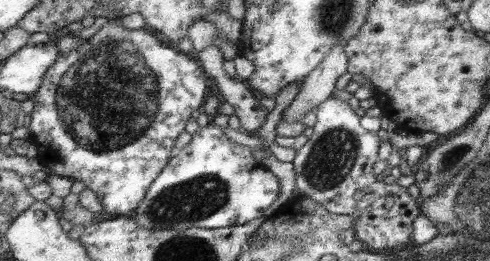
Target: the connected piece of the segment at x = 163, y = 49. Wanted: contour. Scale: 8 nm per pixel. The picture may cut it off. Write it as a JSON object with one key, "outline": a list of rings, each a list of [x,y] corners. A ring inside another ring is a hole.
{"outline":[[[116,16],[116,18],[108,18],[109,22],[104,25],[104,27],[101,27],[95,35],[85,41],[81,40],[81,43],[79,47],[77,47],[77,50],[73,50],[69,53],[62,53],[62,55],[57,59],[57,62],[55,65],[52,66],[51,69],[48,70],[47,76],[44,77],[44,82],[41,85],[41,88],[39,92],[33,94],[35,108],[31,114],[31,121],[29,122],[29,129],[32,133],[32,138],[35,144],[38,146],[38,153],[35,157],[37,157],[38,161],[41,161],[41,164],[43,165],[43,173],[53,172],[53,174],[71,179],[72,181],[82,181],[86,184],[86,188],[93,189],[100,198],[100,201],[102,202],[104,211],[107,212],[107,214],[115,214],[115,216],[121,216],[123,214],[125,215],[133,215],[135,210],[139,208],[140,204],[143,202],[144,198],[147,196],[147,192],[149,188],[152,186],[152,182],[156,180],[156,178],[163,172],[163,170],[168,166],[168,162],[170,161],[169,158],[171,158],[171,150],[175,150],[173,144],[175,144],[175,140],[177,140],[177,137],[185,130],[185,122],[191,118],[191,114],[193,114],[193,110],[200,109],[201,104],[203,104],[203,100],[205,100],[205,96],[207,96],[207,78],[205,78],[205,73],[203,70],[201,70],[201,66],[195,62],[195,60],[191,60],[191,56],[185,56],[185,54],[179,54],[177,52],[177,48],[167,48],[167,46],[163,46],[153,34],[149,34],[147,32],[147,28],[141,28],[136,30],[129,30],[125,29],[124,27],[121,27],[121,25],[117,25],[117,20],[119,20],[121,16]]]}

